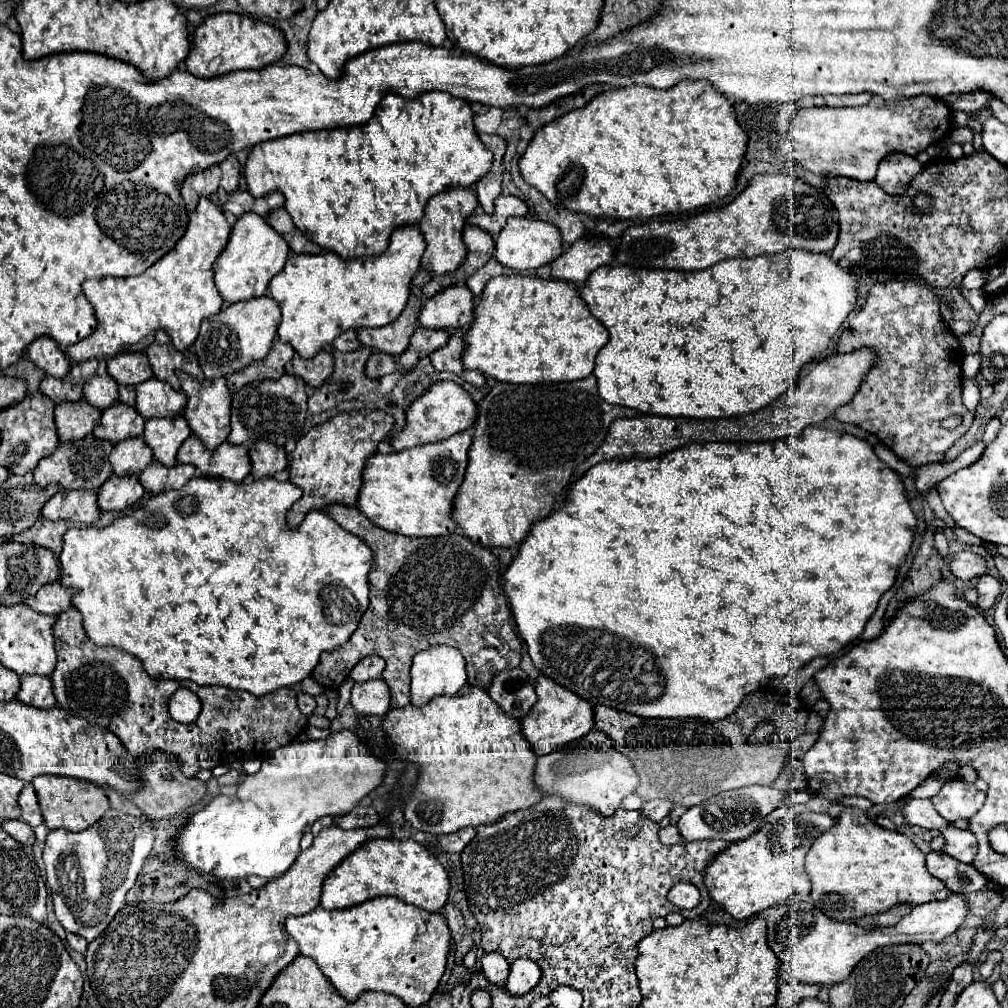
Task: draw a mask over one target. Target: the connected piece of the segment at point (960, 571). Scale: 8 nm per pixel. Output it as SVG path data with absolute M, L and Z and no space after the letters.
M967 550L955 552L949 566L951 566L953 576L959 578L959 580L971 580L971 578L987 574L987 570L989 570L983 556L975 554L975 552L967 552Z

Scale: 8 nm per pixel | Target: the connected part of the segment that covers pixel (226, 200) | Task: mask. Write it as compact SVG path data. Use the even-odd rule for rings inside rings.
M219 190L219 202L223 206L223 210L229 210L233 212L235 216L241 216L245 212L257 212L259 216L267 216L269 212L269 206L267 206L267 200L265 198L253 198L249 192L225 192L225 190Z

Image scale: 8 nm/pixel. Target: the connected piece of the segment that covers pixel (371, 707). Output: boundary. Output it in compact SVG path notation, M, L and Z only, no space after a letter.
M383 678L355 684L351 690L351 704L357 714L383 716L391 708L391 690Z

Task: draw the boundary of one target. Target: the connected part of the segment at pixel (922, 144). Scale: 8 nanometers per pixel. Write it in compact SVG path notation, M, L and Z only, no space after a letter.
M873 96L869 104L855 108L813 106L797 110L789 124L789 134L781 142L781 152L801 168L821 176L847 176L873 180L877 164L891 152L915 156L929 144L941 140L949 130L949 108L933 96L915 96L907 102L887 102Z

